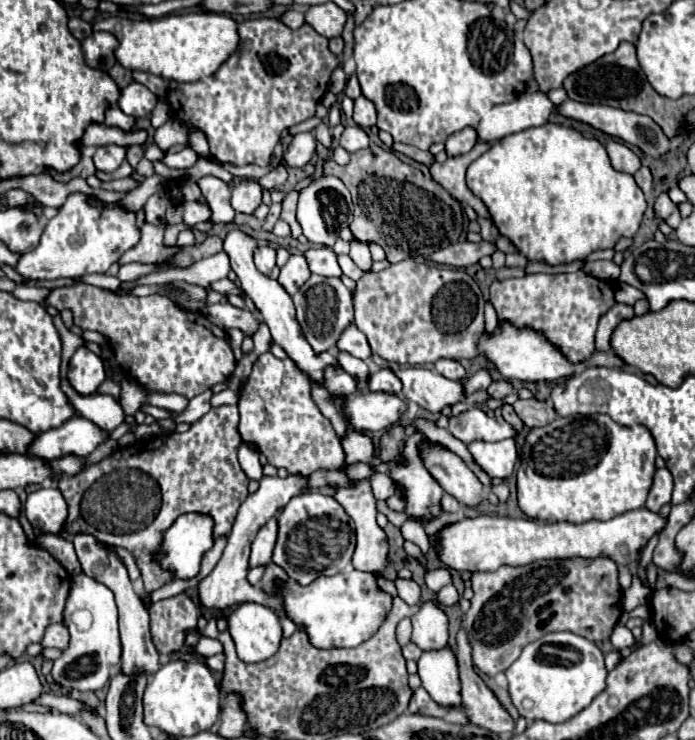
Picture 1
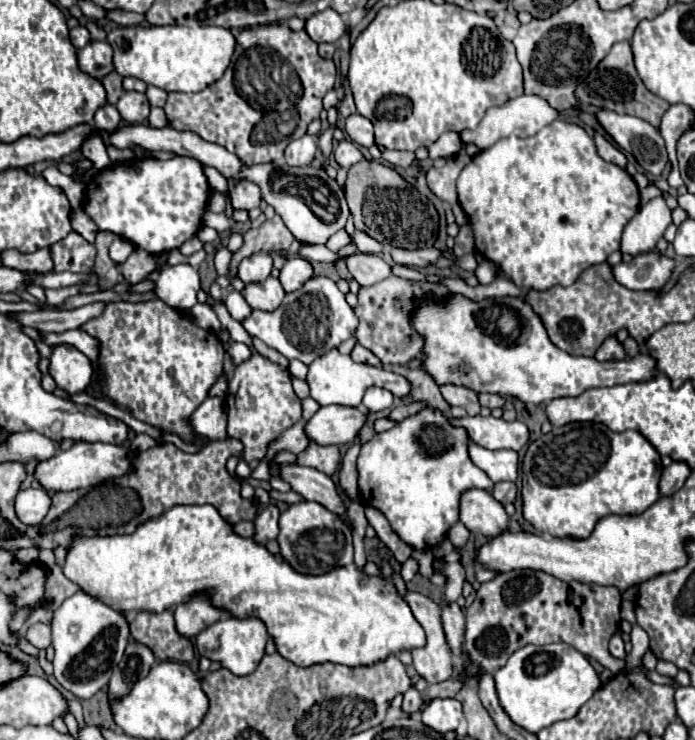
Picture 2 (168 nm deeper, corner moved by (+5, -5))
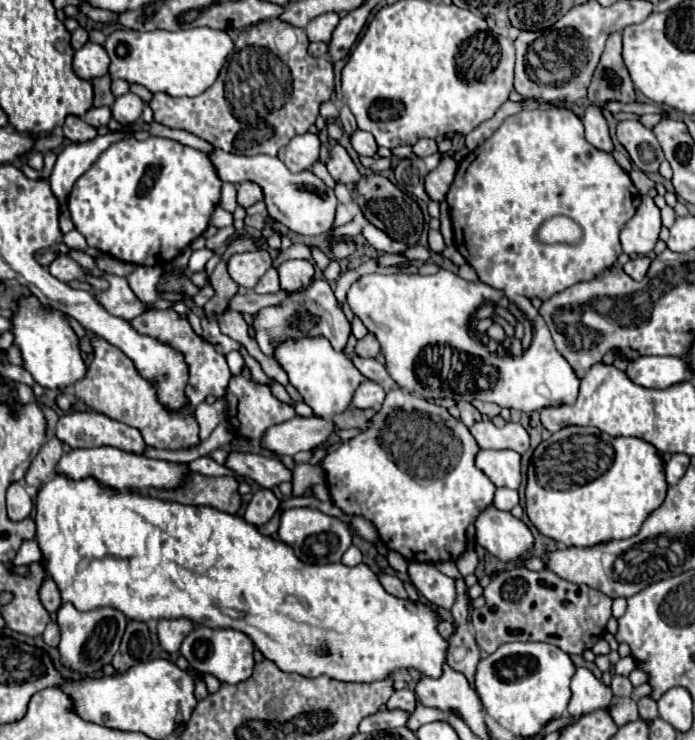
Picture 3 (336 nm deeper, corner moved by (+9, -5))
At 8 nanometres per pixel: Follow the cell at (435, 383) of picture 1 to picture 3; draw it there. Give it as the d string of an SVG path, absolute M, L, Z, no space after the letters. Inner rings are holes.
M302 338L302 340L286 340L276 348L276 360L288 372L290 384L302 394L304 402L314 410L316 416L332 418L342 414L352 404L356 388L366 380L358 368L354 368L352 360L344 352L336 352L326 338Z

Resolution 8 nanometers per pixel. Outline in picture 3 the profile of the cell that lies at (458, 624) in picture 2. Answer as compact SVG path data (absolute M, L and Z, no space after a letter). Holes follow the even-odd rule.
M410 562L408 564L408 574L416 590L434 606L450 610L454 604L454 580L440 574L434 564L426 562Z

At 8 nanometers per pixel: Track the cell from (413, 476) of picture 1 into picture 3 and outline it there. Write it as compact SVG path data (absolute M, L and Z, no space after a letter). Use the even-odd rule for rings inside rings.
M398 388L398 390L390 390L390 392L386 394L386 400L384 400L384 404L382 404L382 410L372 418L372 426L370 426L366 432L362 432L360 436L356 436L356 438L344 442L344 444L338 446L334 452L330 452L330 454L324 458L322 466L324 466L324 470L326 470L326 480L328 480L328 488L330 488L332 500L334 500L346 514L350 514L350 516L360 514L360 516L364 516L366 520L370 520L370 522L376 526L380 540L388 546L388 550L400 552L408 562L430 562L430 564L434 564L434 562L456 560L458 556L462 556L462 552L464 552L464 548L466 548L466 528L476 520L476 516L480 514L480 510L484 510L486 506L492 504L496 486L486 478L486 474L484 474L482 470L478 470L478 468L474 466L474 456L476 456L476 452L478 452L478 444L476 444L476 440L472 438L470 430L468 430L458 418L450 416L446 408L436 406L436 404L430 404L430 402L426 402L424 398L418 398L418 396L414 396L414 394L410 394L410 392L402 390L402 388Z

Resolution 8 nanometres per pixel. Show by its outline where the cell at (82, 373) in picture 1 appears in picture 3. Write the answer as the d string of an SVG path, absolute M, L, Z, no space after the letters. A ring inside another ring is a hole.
M30 296L30 298L20 300L20 306L18 306L12 322L14 322L14 330L12 330L14 342L22 350L24 368L34 376L34 380L40 386L64 390L68 386L74 386L86 374L86 364L80 356L78 336L70 328L68 320L62 316L62 312L48 312L40 306L36 296ZM34 306L38 308L38 312L32 312Z

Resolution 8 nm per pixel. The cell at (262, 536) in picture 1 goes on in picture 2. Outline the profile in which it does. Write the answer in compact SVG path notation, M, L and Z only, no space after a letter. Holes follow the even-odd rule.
M276 504L266 506L254 520L256 526L256 534L254 540L258 540L258 544L266 544L268 540L274 540L278 536L278 516L280 510Z

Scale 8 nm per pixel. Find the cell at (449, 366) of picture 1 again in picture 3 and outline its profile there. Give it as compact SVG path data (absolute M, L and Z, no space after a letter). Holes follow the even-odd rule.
M458 400L456 406L458 406L458 410L460 410L460 420L462 420L468 428L470 428L474 422L482 420L482 414L480 414L470 402L466 402L466 400Z

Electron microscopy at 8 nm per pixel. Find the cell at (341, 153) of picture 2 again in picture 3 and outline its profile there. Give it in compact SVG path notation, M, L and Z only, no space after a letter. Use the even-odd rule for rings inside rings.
M336 144L332 150L330 150L330 158L326 162L328 166L328 172L332 174L332 178L336 182L342 182L342 184L356 184L358 178L360 178L360 172L356 168L356 164L352 162L352 158L348 156L348 152Z

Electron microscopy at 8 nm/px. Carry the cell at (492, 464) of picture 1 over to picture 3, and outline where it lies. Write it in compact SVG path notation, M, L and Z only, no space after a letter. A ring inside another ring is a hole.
M480 450L476 466L490 478L494 486L518 488L522 482L520 454L510 450Z

